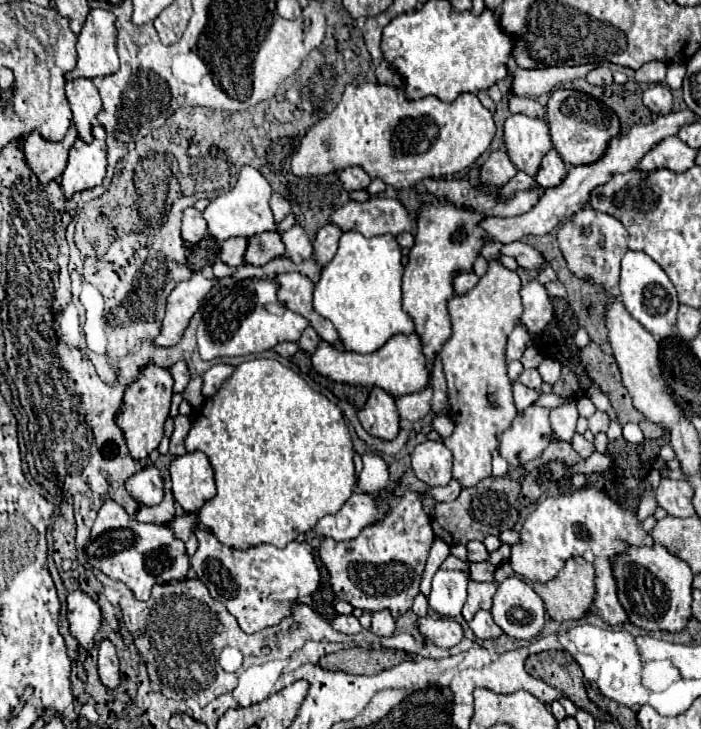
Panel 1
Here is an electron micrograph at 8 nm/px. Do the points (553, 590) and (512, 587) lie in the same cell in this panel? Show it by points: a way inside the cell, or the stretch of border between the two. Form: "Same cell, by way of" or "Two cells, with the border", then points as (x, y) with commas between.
Two cells, with the border (498, 585), (503, 580), (513, 576), (527, 582), (543, 599), (547, 618)

